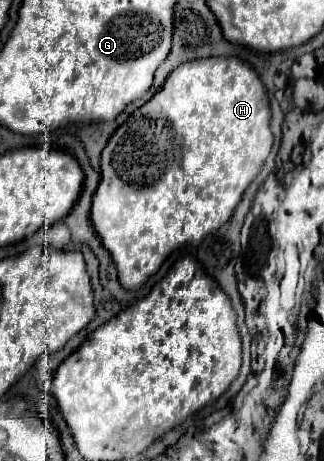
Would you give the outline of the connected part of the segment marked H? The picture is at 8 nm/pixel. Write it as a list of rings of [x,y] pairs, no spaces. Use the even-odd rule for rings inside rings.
[[[210,57],[174,69],[162,89],[116,129],[100,159],[100,185],[92,199],[90,219],[118,267],[122,287],[142,287],[174,249],[188,243],[198,245],[208,233],[222,227],[266,163],[272,143],[270,101],[248,63],[238,57]]]

